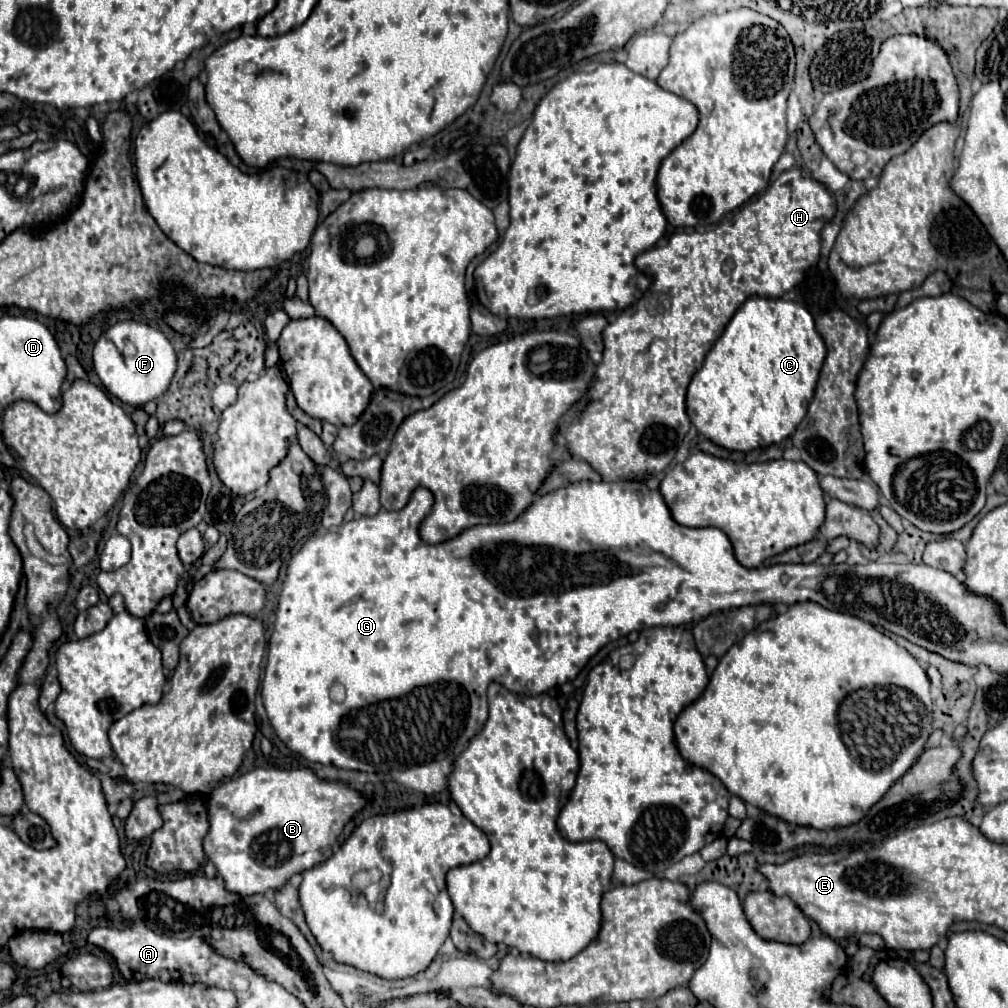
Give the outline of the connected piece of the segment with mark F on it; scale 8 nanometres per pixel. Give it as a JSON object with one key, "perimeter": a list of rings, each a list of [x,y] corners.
{"perimeter":[[[124,320],[110,326],[94,346],[94,370],[104,388],[120,402],[130,406],[144,406],[150,400],[160,398],[176,372],[176,352],[170,340],[148,324],[136,320]]]}

